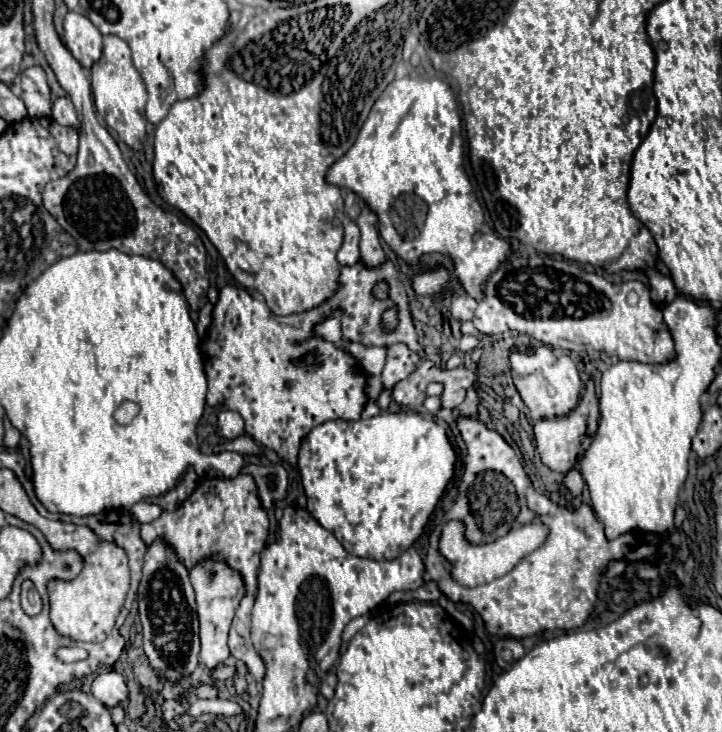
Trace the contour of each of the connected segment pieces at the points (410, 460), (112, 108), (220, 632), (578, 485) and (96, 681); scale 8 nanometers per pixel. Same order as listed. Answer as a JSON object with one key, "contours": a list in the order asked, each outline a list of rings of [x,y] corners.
{"contours":[[[[379,414],[369,420],[331,420],[305,436],[299,452],[299,472],[307,496],[307,510],[329,528],[343,548],[355,556],[393,560],[423,532],[435,504],[453,476],[455,452],[445,430],[421,414]]],[[[115,34],[103,36],[103,54],[91,68],[91,86],[93,86],[93,100],[95,108],[105,120],[105,124],[117,132],[117,136],[131,146],[133,150],[139,150],[143,146],[145,138],[145,102],[147,102],[147,90],[143,84],[141,74],[133,66],[131,50],[127,42],[123,42]]],[[[205,558],[205,560],[197,562],[193,566],[193,570],[190,570],[189,576],[192,586],[195,588],[197,614],[199,614],[199,624],[201,624],[201,632],[199,632],[201,664],[205,664],[207,668],[215,668],[225,658],[229,658],[227,636],[229,636],[231,620],[239,608],[239,602],[245,596],[243,578],[238,571],[217,558]]],[[[569,470],[567,474],[565,474],[565,478],[563,478],[563,486],[573,494],[573,496],[583,496],[583,488],[585,488],[585,480],[583,480],[583,476],[581,476],[581,472],[579,470]]],[[[101,670],[91,682],[91,694],[107,708],[121,704],[127,698],[127,686],[123,674],[117,670]]]]}

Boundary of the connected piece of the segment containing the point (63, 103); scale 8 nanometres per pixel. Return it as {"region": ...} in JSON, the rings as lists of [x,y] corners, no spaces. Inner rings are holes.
{"region":[[[59,98],[57,102],[53,102],[53,120],[57,120],[61,126],[79,128],[77,112],[75,112],[75,108],[73,108],[69,98]]]}

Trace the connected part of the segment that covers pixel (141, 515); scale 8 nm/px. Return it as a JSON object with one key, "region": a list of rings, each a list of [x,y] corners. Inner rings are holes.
{"region":[[[141,502],[141,504],[135,504],[131,508],[131,514],[137,522],[153,522],[161,516],[161,508],[157,504],[149,504],[149,502]]]}

